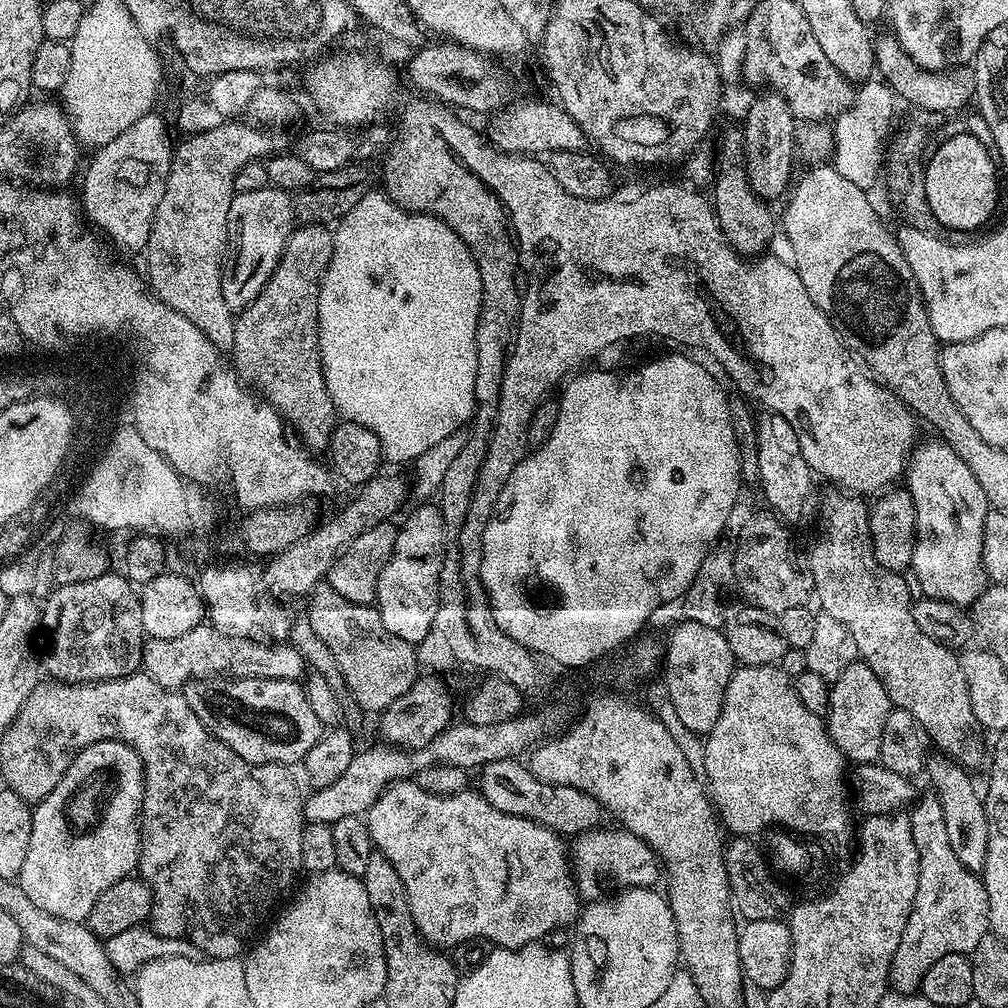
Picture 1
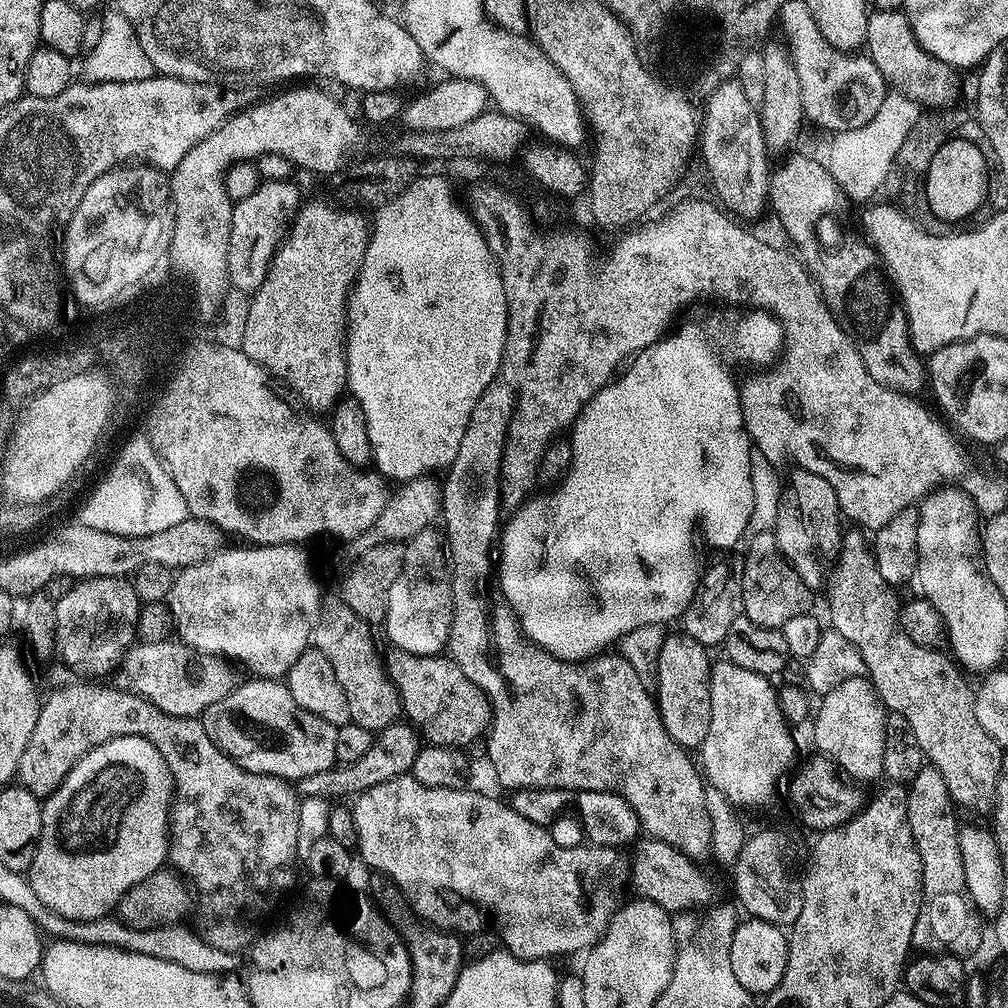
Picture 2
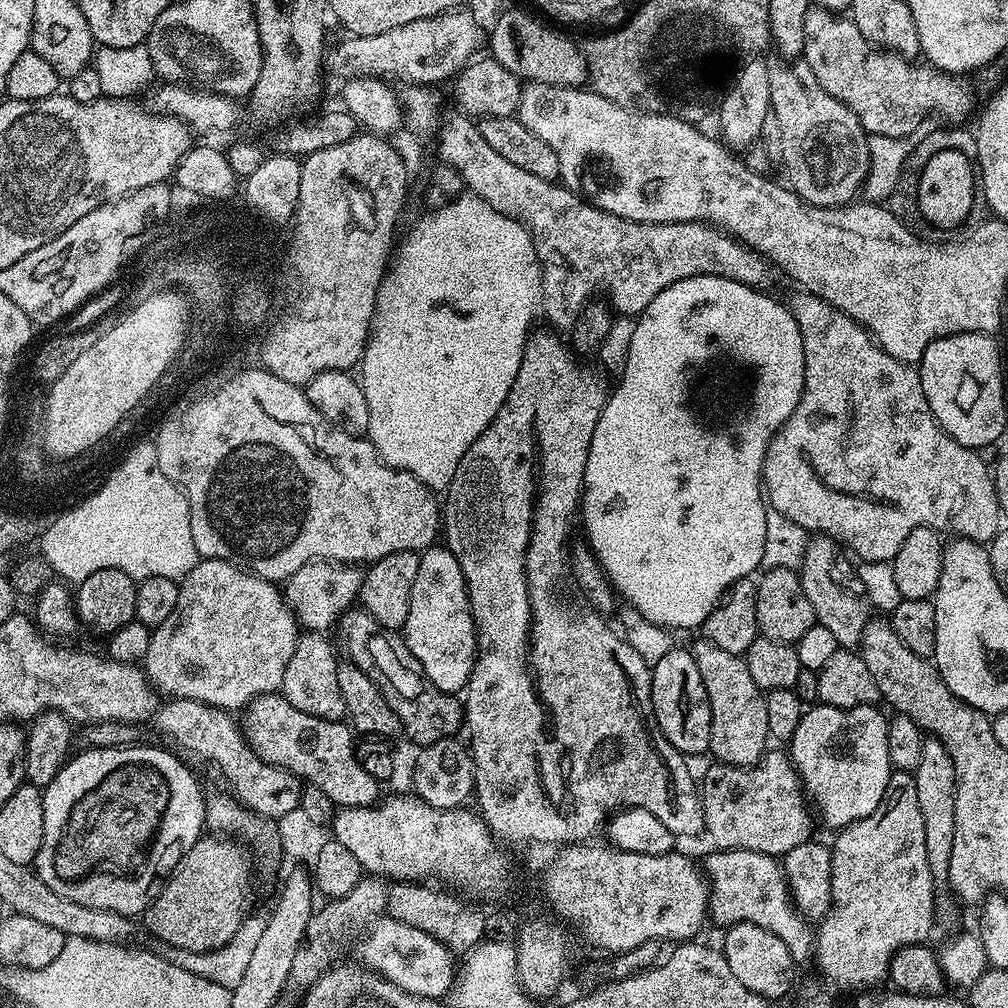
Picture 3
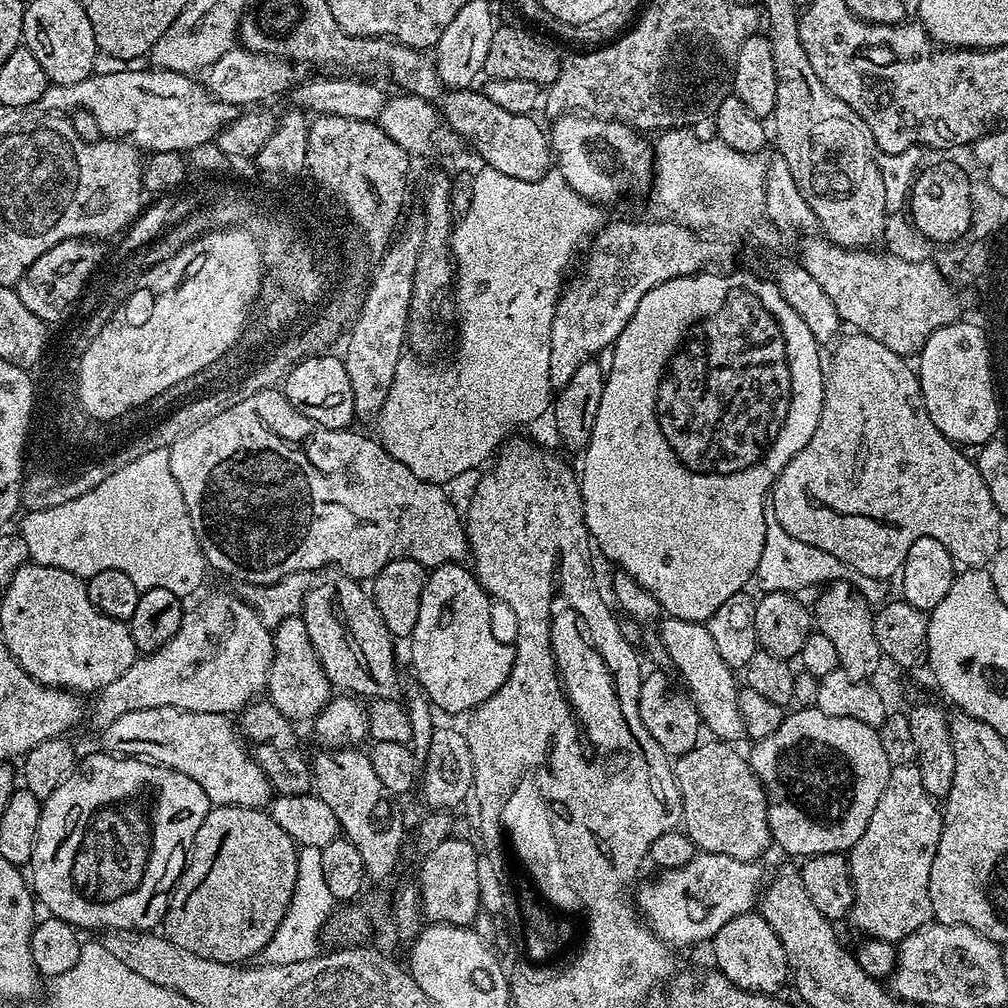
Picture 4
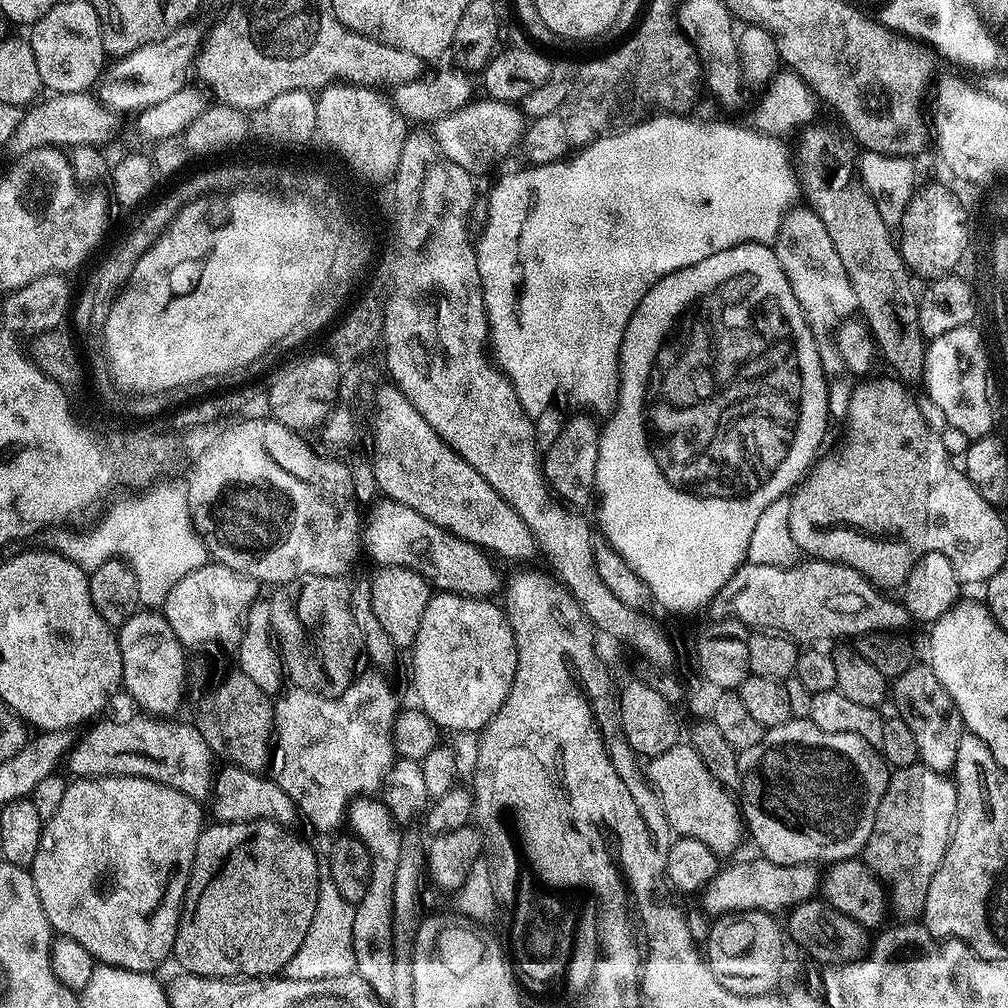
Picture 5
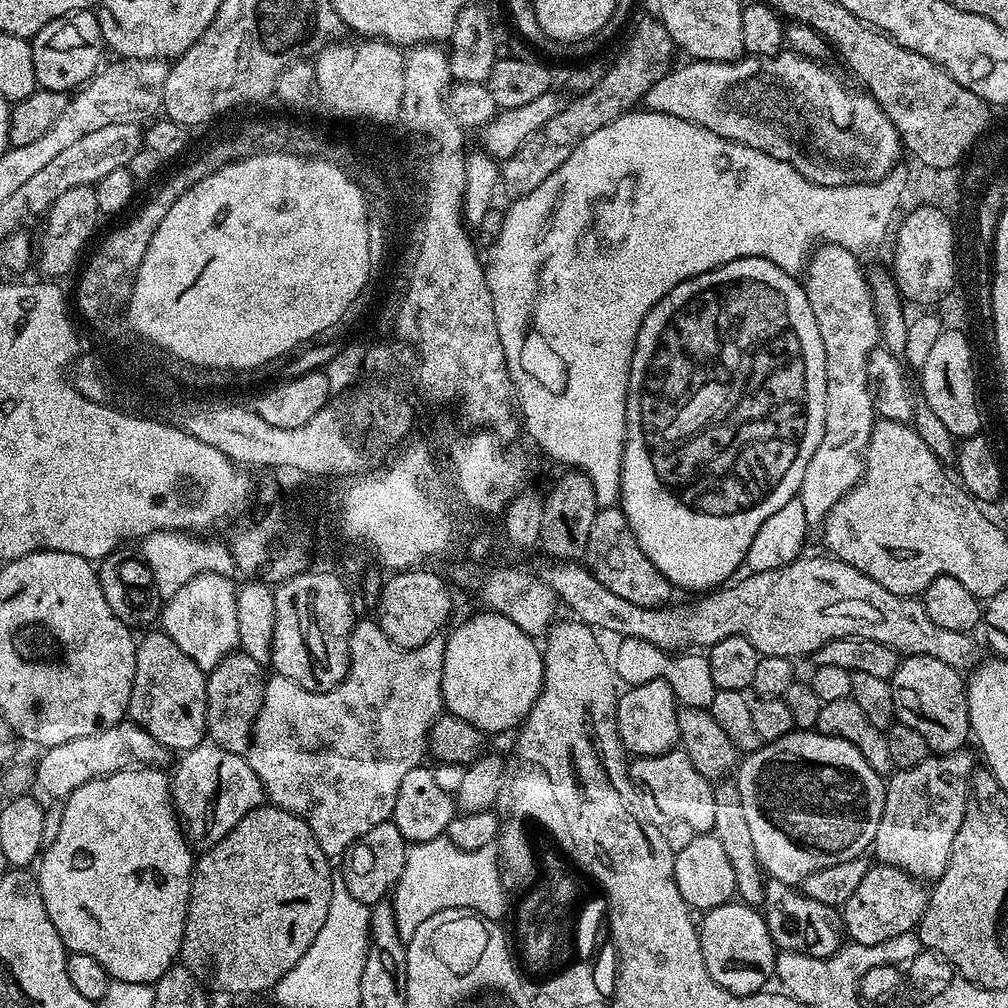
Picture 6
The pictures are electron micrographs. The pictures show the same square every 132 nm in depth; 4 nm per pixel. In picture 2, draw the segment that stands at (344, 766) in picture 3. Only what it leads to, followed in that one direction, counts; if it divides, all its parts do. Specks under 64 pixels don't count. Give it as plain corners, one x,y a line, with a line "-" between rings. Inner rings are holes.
248,678
245,684
237,683
224,699
224,712
211,713
210,735
217,746
229,756
236,748
240,756
240,728
248,736
256,736
256,744
272,748
268,760
252,760
245,766
247,772
257,772
263,776
279,776
285,782
297,782
308,775
320,774
337,767
336,733
337,725
302,710
290,694
287,683
276,678

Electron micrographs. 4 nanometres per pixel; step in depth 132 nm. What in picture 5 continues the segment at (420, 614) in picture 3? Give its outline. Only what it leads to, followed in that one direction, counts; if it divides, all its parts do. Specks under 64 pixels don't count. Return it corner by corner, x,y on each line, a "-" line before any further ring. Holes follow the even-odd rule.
437,591
428,600
426,614
422,614
422,626
410,649
412,684
420,699
418,708
433,721
437,729
479,733
494,718
494,714
498,714
506,702
506,694
510,694
518,667
516,639
505,609
499,603
496,605
492,602
488,598
448,591

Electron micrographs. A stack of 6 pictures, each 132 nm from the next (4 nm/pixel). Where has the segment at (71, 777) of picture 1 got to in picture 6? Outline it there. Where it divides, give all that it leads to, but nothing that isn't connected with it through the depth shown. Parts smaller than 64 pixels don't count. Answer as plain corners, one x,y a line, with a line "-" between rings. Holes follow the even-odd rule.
133,766
124,769
123,772
110,772
107,776
100,776
96,780
78,786
78,790
70,793
63,803
64,813
59,833
55,835
54,842
48,848
43,849
38,860
38,869
40,868
38,879
42,902
46,906
46,914
50,914
50,922
54,922
54,930
58,930
58,938
62,938
65,949
69,953
90,954
90,958
94,958
94,962
98,962
98,966
102,966
108,971
112,980
155,985
156,980
162,978
162,974
166,974
166,970
177,963
182,934
186,926
188,899
192,889
194,871
194,852
186,839
185,829
182,827
172,803
169,773
156,766

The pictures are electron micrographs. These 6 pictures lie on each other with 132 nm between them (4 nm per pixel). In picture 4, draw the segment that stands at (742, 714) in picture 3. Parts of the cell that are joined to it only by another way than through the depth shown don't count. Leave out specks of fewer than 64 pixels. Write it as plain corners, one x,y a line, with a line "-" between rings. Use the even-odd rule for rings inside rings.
664,618
659,621
659,628
660,644
664,647
665,654
672,659
673,666
680,671
685,684
683,687
690,693
690,699
700,713
703,727
707,731
709,728
716,735
713,737
732,742
736,735
739,737
744,731
736,697
738,683
732,677
735,676
733,669
728,668
722,658
718,658
718,650
714,650
714,640
710,638
707,627
694,620

